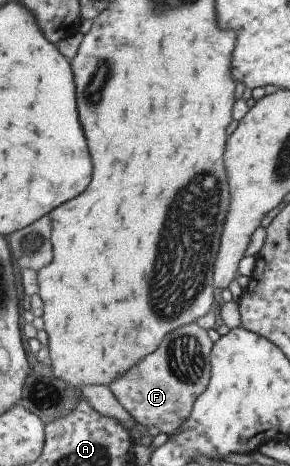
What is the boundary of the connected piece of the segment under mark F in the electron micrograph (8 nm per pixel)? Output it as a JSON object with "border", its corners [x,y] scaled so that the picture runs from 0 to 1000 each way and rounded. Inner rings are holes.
{"border":[[[676,691],[631,697],[566,719],[524,758],[379,820],[372,835],[466,908],[497,916],[531,912],[552,927],[590,931],[655,886],[669,858],[721,820],[731,742],[710,708]]]}

